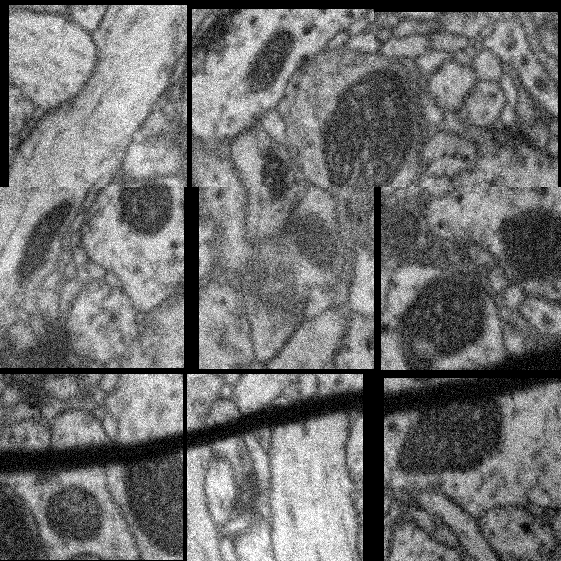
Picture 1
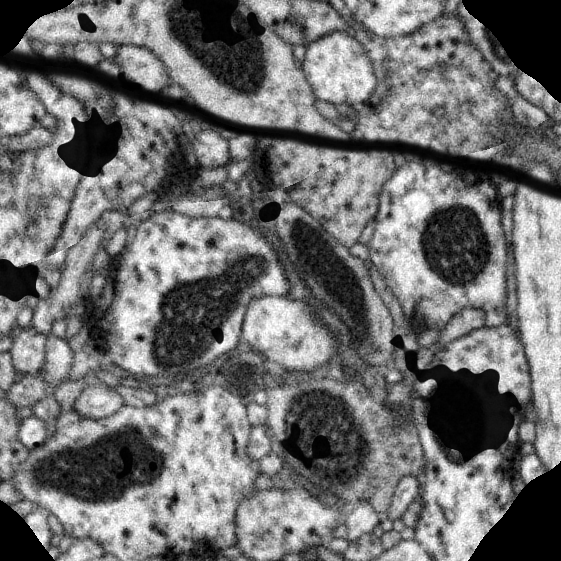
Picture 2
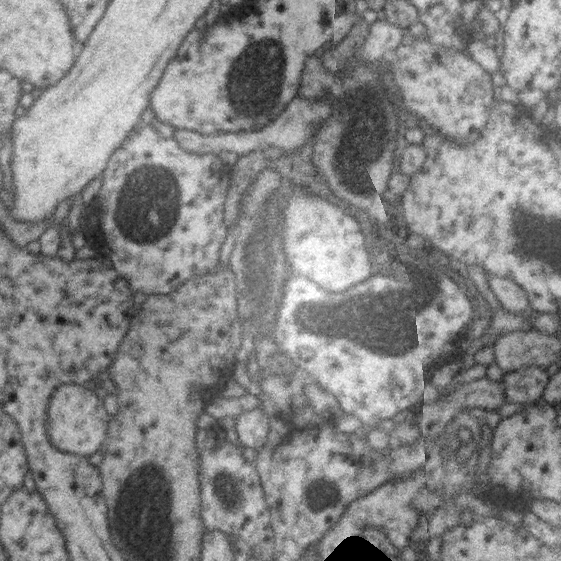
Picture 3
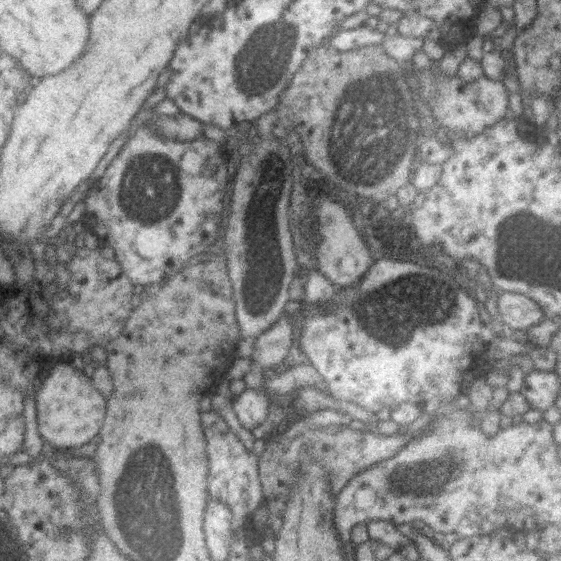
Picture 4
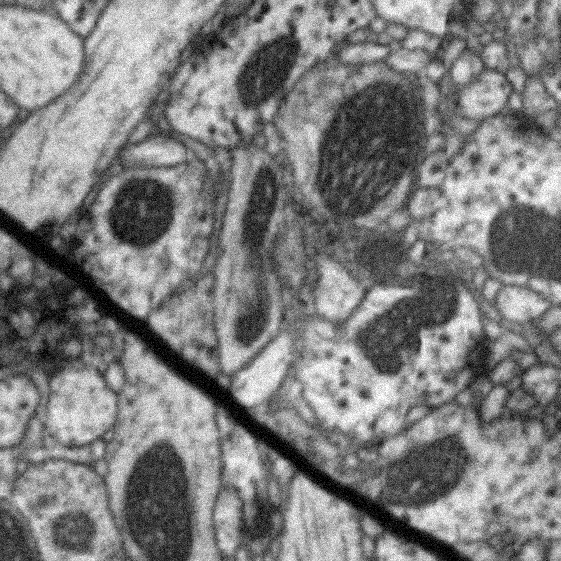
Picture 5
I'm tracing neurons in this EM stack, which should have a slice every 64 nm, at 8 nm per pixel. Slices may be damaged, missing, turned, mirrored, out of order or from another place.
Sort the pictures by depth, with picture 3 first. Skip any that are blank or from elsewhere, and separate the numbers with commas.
3, 2, 4, 5, 1

